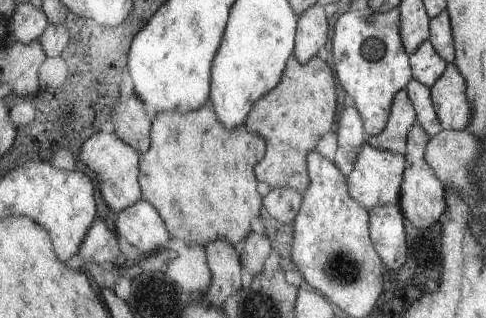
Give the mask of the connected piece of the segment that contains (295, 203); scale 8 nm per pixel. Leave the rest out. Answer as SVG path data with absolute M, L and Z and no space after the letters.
M270 188L263 204L266 213L278 223L293 223L302 206L302 194L292 188Z

